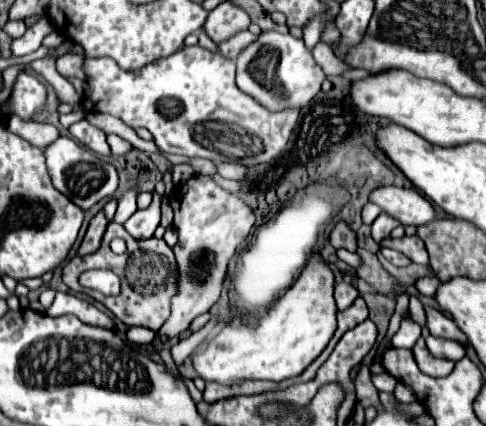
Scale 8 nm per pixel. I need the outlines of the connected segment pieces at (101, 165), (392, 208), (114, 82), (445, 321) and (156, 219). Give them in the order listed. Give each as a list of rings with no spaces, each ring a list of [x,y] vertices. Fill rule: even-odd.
[[[60,136],[56,142],[52,142],[50,146],[44,148],[44,158],[46,158],[46,168],[48,168],[48,174],[52,178],[54,188],[58,192],[62,192],[66,198],[70,198],[82,210],[88,210],[90,206],[94,206],[102,198],[112,196],[118,188],[116,168],[110,162],[94,156],[94,152],[80,146],[72,138]]]
[[[380,186],[372,190],[370,202],[378,204],[382,212],[396,218],[400,224],[408,226],[422,226],[434,220],[434,208],[432,204],[416,190],[412,188],[398,188],[398,186]]]
[[[182,46],[178,52],[158,58],[140,70],[122,70],[112,58],[84,58],[82,66],[88,84],[88,96],[82,102],[88,112],[104,112],[118,116],[130,128],[148,128],[154,134],[154,142],[166,154],[208,158],[212,162],[236,162],[254,166],[274,160],[284,152],[290,132],[296,126],[300,110],[268,112],[254,98],[238,90],[234,82],[236,64],[222,54],[214,54],[202,46]]]
[[[426,308],[426,318],[428,318],[426,326],[428,326],[428,330],[430,330],[432,336],[456,340],[456,342],[460,342],[464,348],[468,346],[468,338],[456,328],[456,324],[454,324],[444,312],[440,312],[440,310],[436,310],[436,308]]]
[[[152,192],[152,204],[146,210],[136,210],[124,224],[124,228],[138,240],[142,238],[152,238],[156,226],[160,224],[161,199],[164,195]]]

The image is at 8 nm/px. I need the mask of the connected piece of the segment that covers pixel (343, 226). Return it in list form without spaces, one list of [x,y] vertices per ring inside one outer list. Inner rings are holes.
[[[336,222],[334,230],[330,232],[330,244],[334,248],[346,248],[346,250],[356,250],[356,232],[346,224],[346,222]]]

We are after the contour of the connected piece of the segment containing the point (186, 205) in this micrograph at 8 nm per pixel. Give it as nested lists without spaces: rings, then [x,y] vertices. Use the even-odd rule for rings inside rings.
[[[192,176],[180,190],[176,190],[180,202],[174,208],[174,228],[178,230],[178,246],[180,256],[178,268],[178,296],[172,300],[172,316],[164,322],[164,326],[158,330],[160,336],[174,338],[188,330],[190,322],[198,316],[210,310],[212,304],[218,302],[222,292],[222,282],[226,276],[228,260],[234,256],[236,248],[246,240],[250,234],[250,228],[254,226],[254,214],[252,210],[236,196],[226,190],[222,190],[210,176]]]

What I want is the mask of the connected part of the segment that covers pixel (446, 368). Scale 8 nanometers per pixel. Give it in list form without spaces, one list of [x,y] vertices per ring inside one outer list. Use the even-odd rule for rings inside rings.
[[[418,338],[418,342],[414,344],[412,348],[416,360],[418,360],[418,366],[422,372],[426,372],[428,376],[448,376],[454,368],[454,362],[452,360],[446,360],[446,358],[434,358],[428,348],[426,348],[426,342],[424,338]]]

